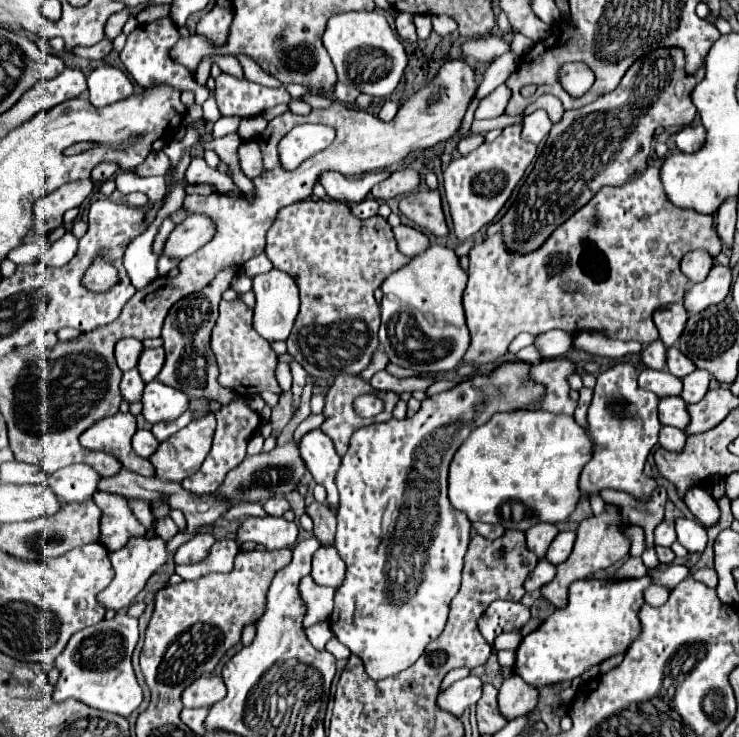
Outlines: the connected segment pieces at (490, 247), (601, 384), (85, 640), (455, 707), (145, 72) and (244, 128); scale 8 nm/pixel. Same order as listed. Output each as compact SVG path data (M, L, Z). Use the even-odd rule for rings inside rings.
M648 164L646 172L626 186L604 186L594 198L584 204L568 222L558 226L548 242L534 254L516 254L504 246L504 236L494 234L476 242L470 250L470 278L464 290L464 312L472 344L464 354L464 364L494 364L510 342L520 332L534 336L552 328L562 328L570 334L582 330L606 330L608 338L636 340L642 346L658 340L658 330L652 322L656 308L680 302L688 288L688 278L680 272L680 260L686 252L706 250L716 258L722 252L714 216L696 210L680 210L668 202L660 182L658 168Z
M622 362L598 376L594 398L588 408L588 436L594 440L592 460L580 476L582 498L600 494L602 490L620 490L636 500L648 502L656 490L656 480L644 474L646 458L658 442L662 424L658 420L658 396L638 386L638 368Z
M118 612L114 618L106 618L102 622L98 622L96 626L84 628L80 632L76 632L68 646L64 648L64 652L56 658L56 668L60 670L60 678L54 686L54 700L62 702L66 698L74 698L80 700L92 708L104 710L104 712L112 712L112 714L120 714L120 716L130 716L142 702L142 688L136 682L134 670L132 670L132 650L138 642L138 620L126 616L124 612Z
M468 676L438 696L438 706L454 716L460 716L466 708L474 706L482 696L482 682L478 676Z
M160 18L156 22L136 26L128 34L126 46L120 52L120 60L126 66L126 70L130 72L130 76L136 80L138 86L150 88L150 86L166 84L179 89L181 92L190 90L196 94L196 102L202 104L208 98L208 90L206 90L206 87L198 86L198 82L194 80L192 72L188 72L184 66L176 64L170 58L170 48L178 42L178 38L180 38L180 34L178 34L172 18Z
M264 116L244 118L244 120L240 122L238 134L242 134L242 138L248 138L248 140L252 140L252 138L256 138L258 134L262 134L262 132L264 132L266 124L268 124L268 122L266 122L266 118L264 118Z

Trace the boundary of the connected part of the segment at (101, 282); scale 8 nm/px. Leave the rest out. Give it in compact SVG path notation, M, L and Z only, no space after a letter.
M96 260L86 276L84 276L84 286L92 292L104 292L108 290L110 286L114 286L118 282L118 276L116 276L116 268L112 268L110 264L106 264L104 260Z

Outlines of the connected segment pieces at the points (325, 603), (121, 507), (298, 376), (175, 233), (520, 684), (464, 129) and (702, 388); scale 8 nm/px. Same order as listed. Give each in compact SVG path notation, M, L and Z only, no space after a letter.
M304 576L300 580L300 598L306 606L306 614L302 618L302 628L310 628L318 622L328 620L328 616L332 614L332 606L334 606L334 590L326 588L326 586L316 586L314 580L310 576Z
M96 491L92 500L102 510L100 522L100 544L108 550L126 546L130 536L142 536L146 528L128 510L125 496Z
M292 360L290 364L290 372L292 372L292 392L294 392L294 408L298 408L298 400L300 400L300 392L302 392L302 388L304 388L304 384L306 384L306 370L296 362L296 360Z
M192 214L184 222L176 224L176 228L170 232L170 236L164 242L162 256L168 256L172 260L182 260L194 254L198 248L202 248L212 236L214 236L214 226L210 218Z
M512 674L508 680L502 682L502 688L498 692L498 706L500 706L500 712L512 720L516 716L522 716L522 714L528 714L536 708L538 704L538 690L528 686L520 676Z
M506 52L506 54L502 54L500 58L496 58L496 60L490 64L490 68L484 72L484 76L482 76L482 80L480 80L480 84L478 84L478 90L476 90L476 94L474 94L474 98L472 98L472 102L470 102L470 106L468 106L468 110L466 110L466 116L464 116L462 126L460 126L460 130L458 130L458 136L468 134L470 124L472 124L472 120L474 120L474 110L478 108L478 102L480 102L488 92L492 92L496 86L500 86L502 82L506 82L508 76L516 70L516 66L518 66L518 56L516 56L514 52Z
M694 370L692 374L684 376L682 382L684 382L684 390L682 390L680 396L686 400L686 404L696 404L708 392L710 374L706 370Z

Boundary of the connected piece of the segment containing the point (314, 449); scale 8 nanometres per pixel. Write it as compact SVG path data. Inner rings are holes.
M320 428L304 434L300 440L300 452L306 460L314 480L322 484L328 492L328 504L338 506L338 490L336 490L336 470L340 468L342 458L336 454L332 440L324 436Z

